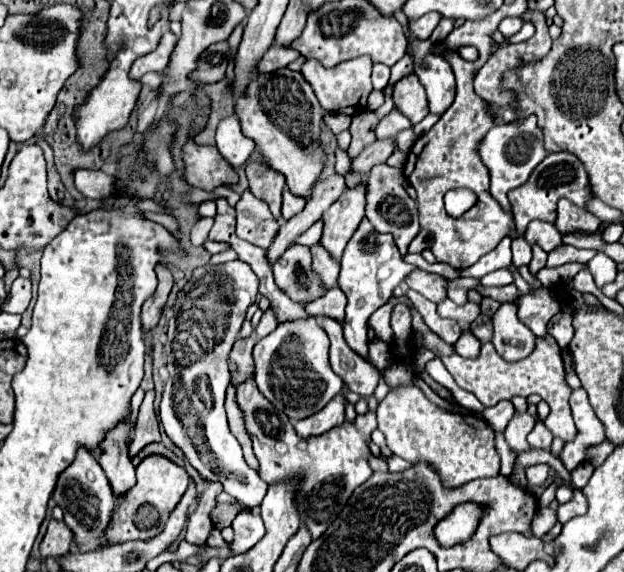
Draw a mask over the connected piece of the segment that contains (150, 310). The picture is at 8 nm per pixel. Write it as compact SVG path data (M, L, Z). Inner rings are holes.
M159 264L157 266L157 278L159 278L159 286L157 286L157 292L143 304L143 312L141 312L141 322L143 322L143 330L149 332L157 326L159 318L161 318L161 310L169 298L169 292L173 288L173 278L171 278L171 272Z

